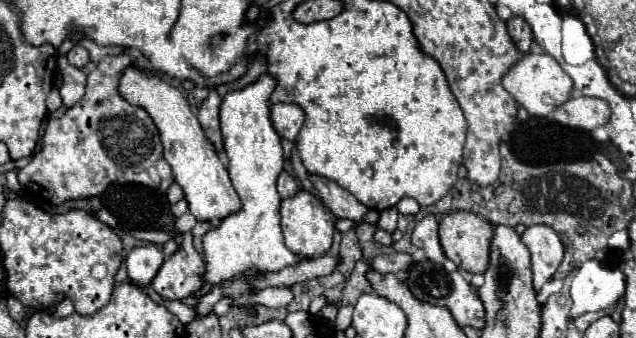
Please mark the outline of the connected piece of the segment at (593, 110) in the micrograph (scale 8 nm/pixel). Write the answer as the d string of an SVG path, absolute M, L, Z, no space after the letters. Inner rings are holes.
M588 96L570 98L556 108L554 118L562 126L592 130L608 122L608 104L604 104L604 100L600 98L588 98Z

